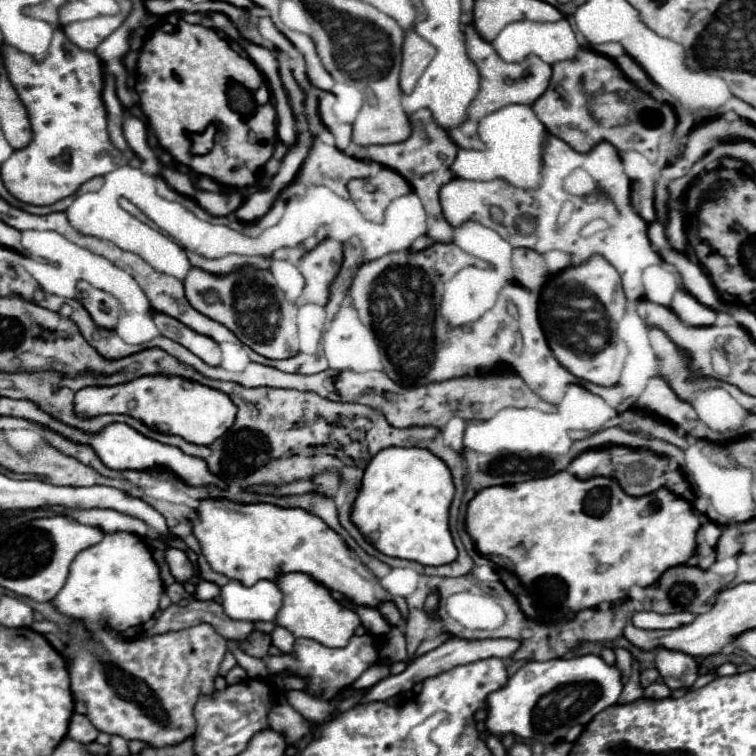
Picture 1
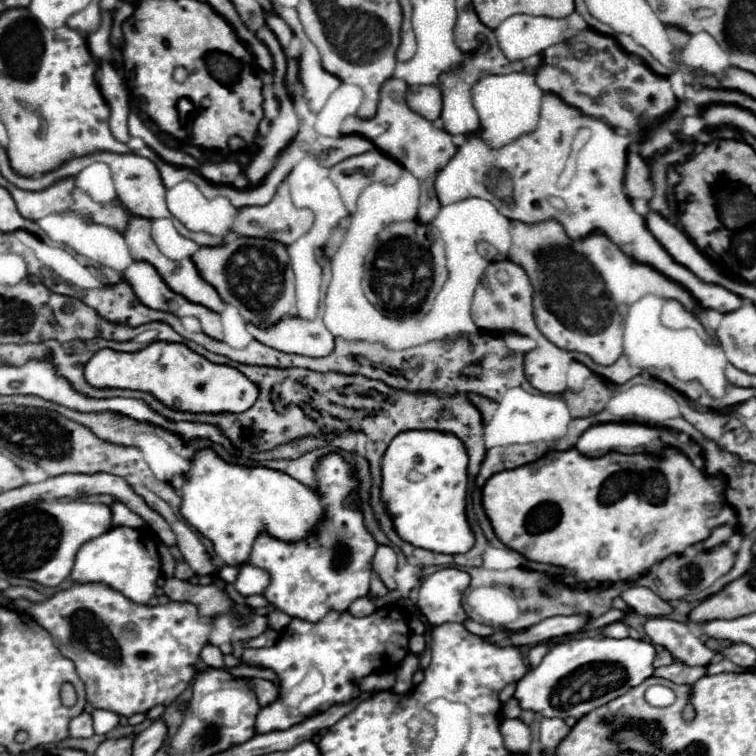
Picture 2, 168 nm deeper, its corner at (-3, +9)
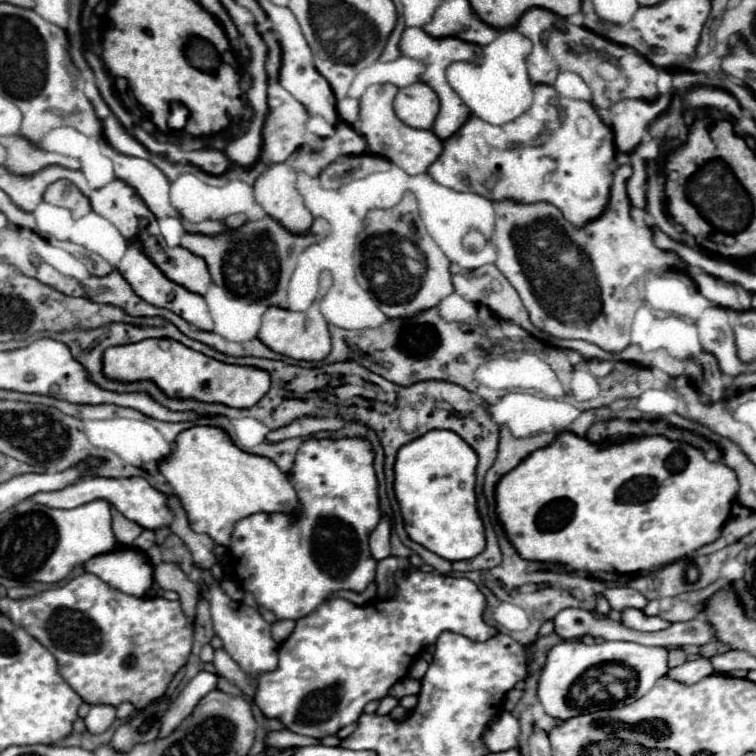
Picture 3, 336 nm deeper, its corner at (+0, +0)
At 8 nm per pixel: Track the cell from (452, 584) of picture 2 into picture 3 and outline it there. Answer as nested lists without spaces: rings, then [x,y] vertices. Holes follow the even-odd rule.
[[[411,567],[397,583],[395,597],[391,599],[377,599],[367,605],[355,605],[347,599],[329,599],[297,621],[295,631],[279,649],[279,669],[259,677],[255,703],[267,719],[281,719],[281,723],[293,733],[319,739],[337,735],[339,729],[361,717],[363,707],[369,701],[387,697],[389,689],[409,673],[415,657],[425,651],[425,647],[435,645],[443,631],[465,631],[465,637],[473,641],[487,641],[497,635],[499,631],[483,619],[485,607],[487,599],[473,581],[441,573],[425,573],[415,567]]]

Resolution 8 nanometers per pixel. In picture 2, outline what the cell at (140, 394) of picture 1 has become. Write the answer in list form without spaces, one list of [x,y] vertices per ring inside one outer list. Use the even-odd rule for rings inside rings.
[[[156,342],[134,354],[100,350],[86,364],[84,378],[94,388],[128,388],[150,392],[164,406],[192,414],[222,414],[246,412],[256,402],[256,386],[236,368],[218,366],[198,356],[184,344]]]

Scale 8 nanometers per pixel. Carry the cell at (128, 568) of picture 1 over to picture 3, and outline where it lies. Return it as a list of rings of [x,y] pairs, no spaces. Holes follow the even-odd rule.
[[[131,547],[89,559],[85,571],[101,577],[109,587],[135,597],[143,597],[153,583],[151,563],[141,551]]]

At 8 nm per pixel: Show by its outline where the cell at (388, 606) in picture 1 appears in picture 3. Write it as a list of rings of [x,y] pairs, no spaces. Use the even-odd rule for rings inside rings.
[[[383,515],[379,525],[373,529],[373,533],[369,537],[369,547],[371,547],[371,553],[373,553],[373,557],[377,561],[389,557],[389,553],[391,553],[391,549],[389,549],[389,533],[391,533],[391,521],[389,521],[387,515]]]

